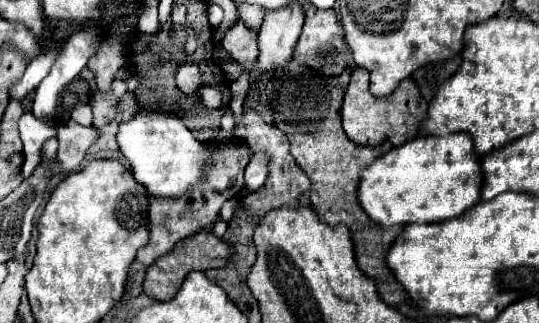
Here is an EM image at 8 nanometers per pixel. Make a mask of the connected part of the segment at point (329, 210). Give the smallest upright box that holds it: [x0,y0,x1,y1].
[266,60,410,306]

